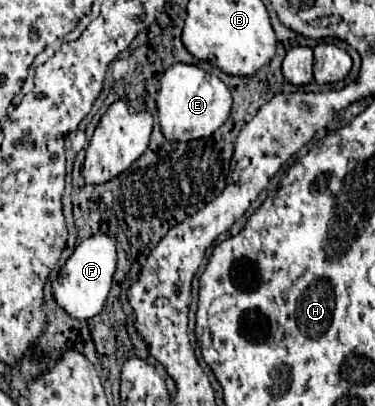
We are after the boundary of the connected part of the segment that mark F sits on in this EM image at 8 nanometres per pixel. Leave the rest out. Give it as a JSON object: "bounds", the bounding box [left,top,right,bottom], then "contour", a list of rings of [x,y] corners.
{"bounds":[53,235,117,321],"contour":[[[93,235],[89,239],[83,239],[75,247],[71,257],[63,265],[63,269],[59,271],[57,283],[53,283],[53,297],[57,299],[57,305],[61,309],[65,309],[65,313],[73,319],[87,321],[87,319],[95,317],[105,305],[105,299],[107,299],[111,283],[113,283],[115,267],[117,267],[117,249],[115,249],[115,241],[111,237]]]}

